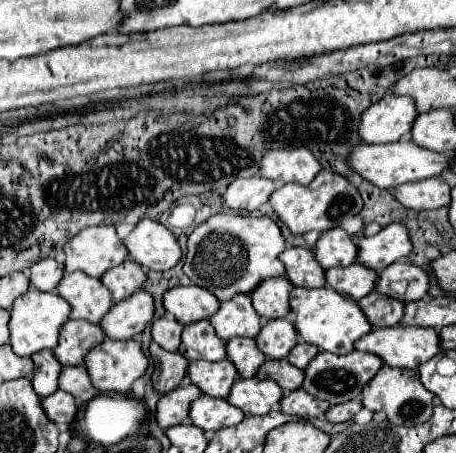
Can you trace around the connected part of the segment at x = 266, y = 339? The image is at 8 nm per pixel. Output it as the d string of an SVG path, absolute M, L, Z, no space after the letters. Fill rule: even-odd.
M273 319L265 323L255 341L269 359L285 359L299 339L297 329L289 319Z

